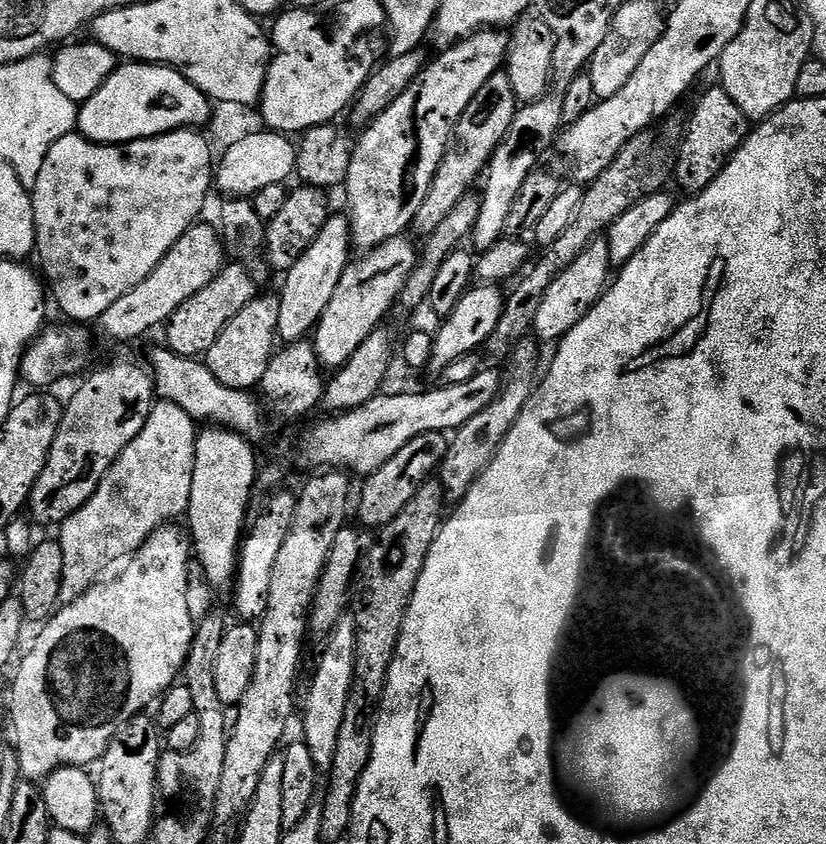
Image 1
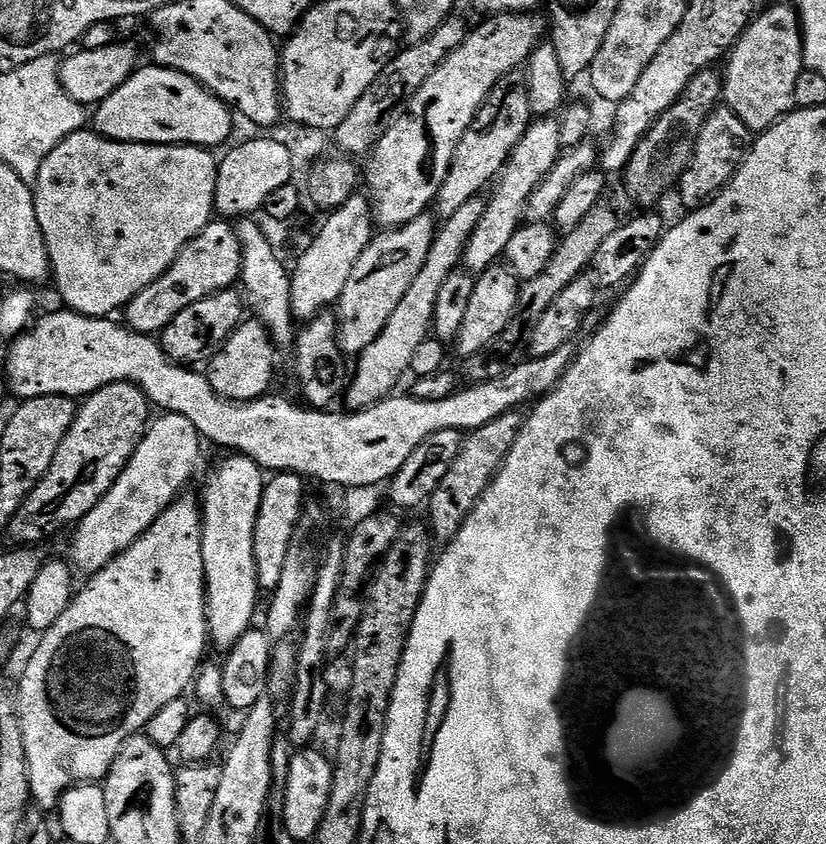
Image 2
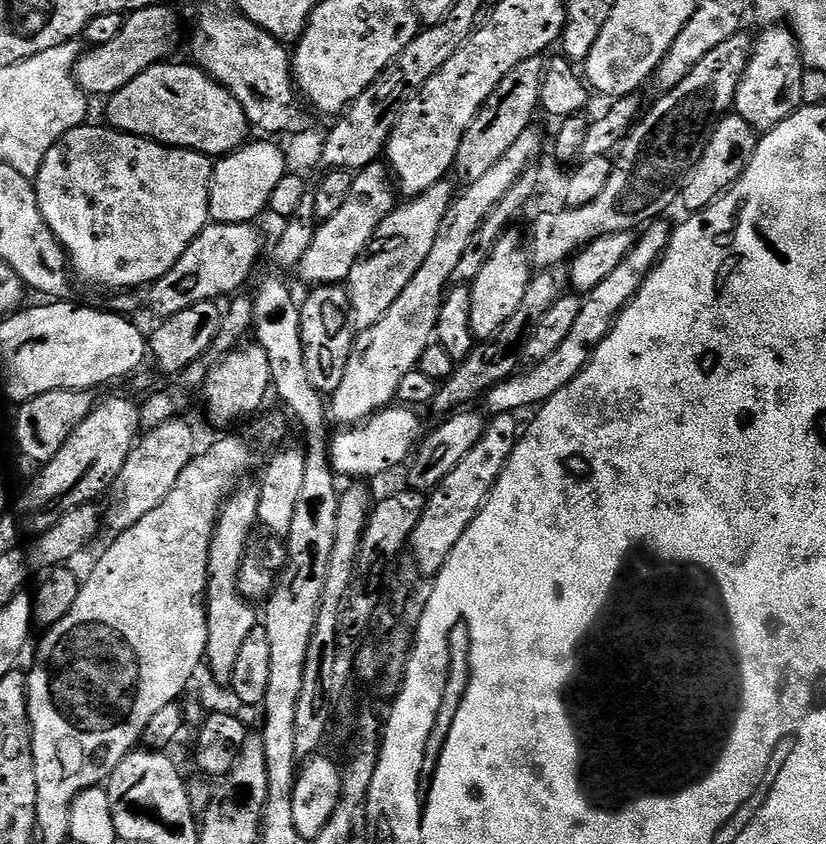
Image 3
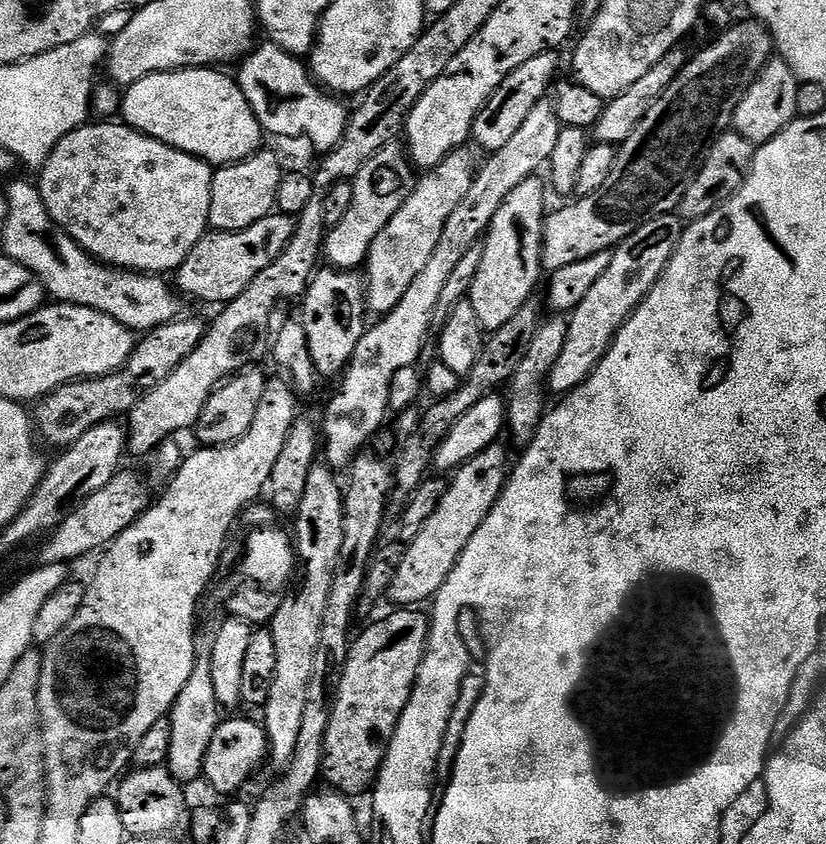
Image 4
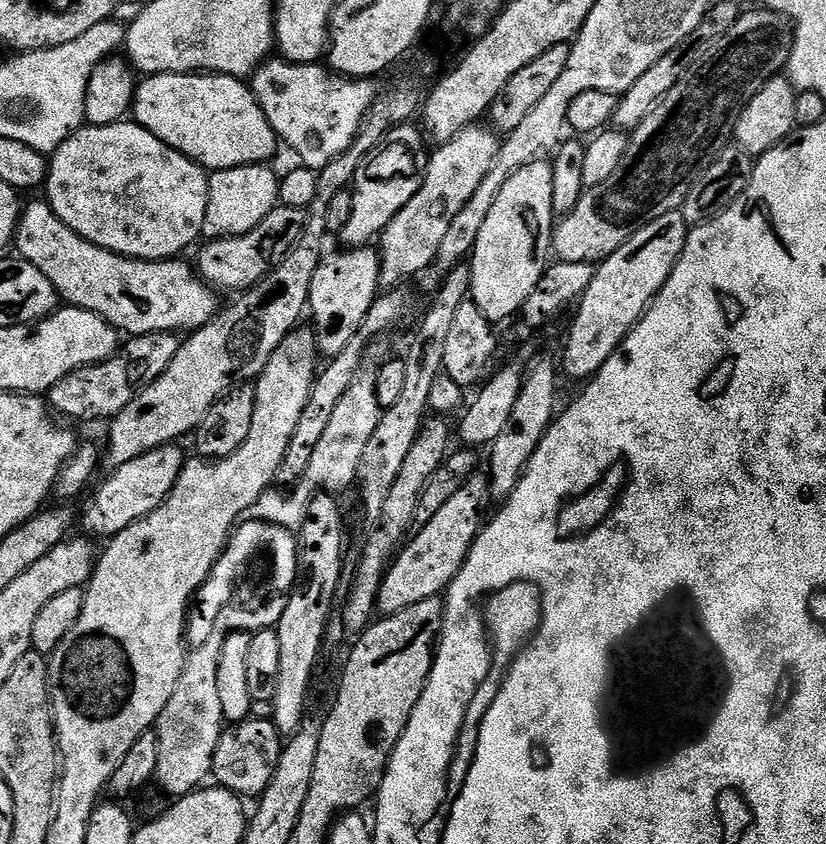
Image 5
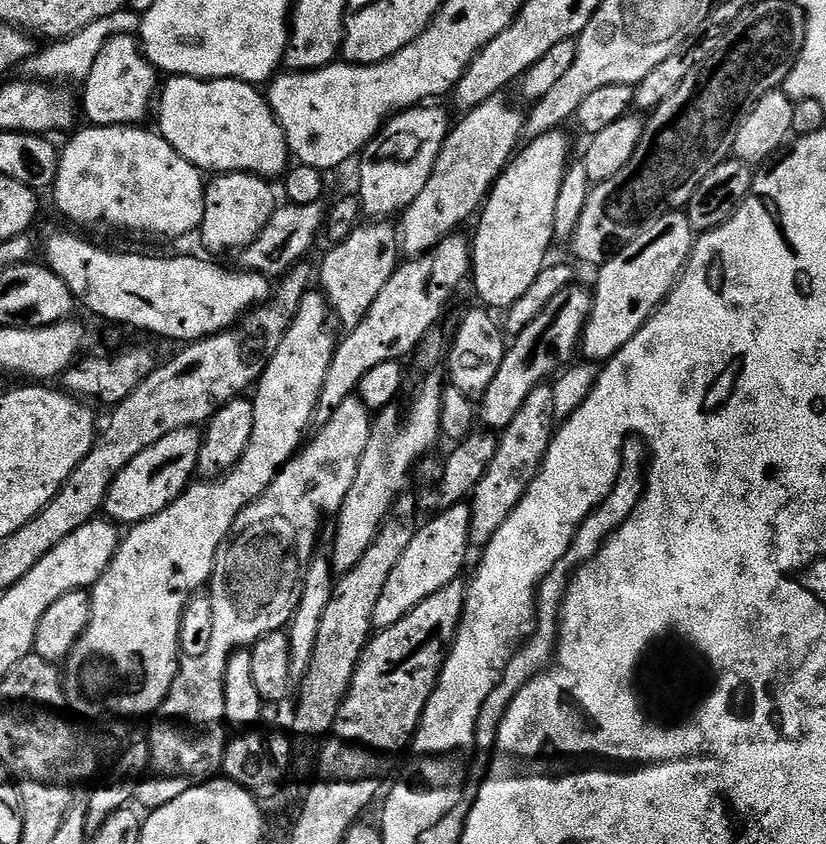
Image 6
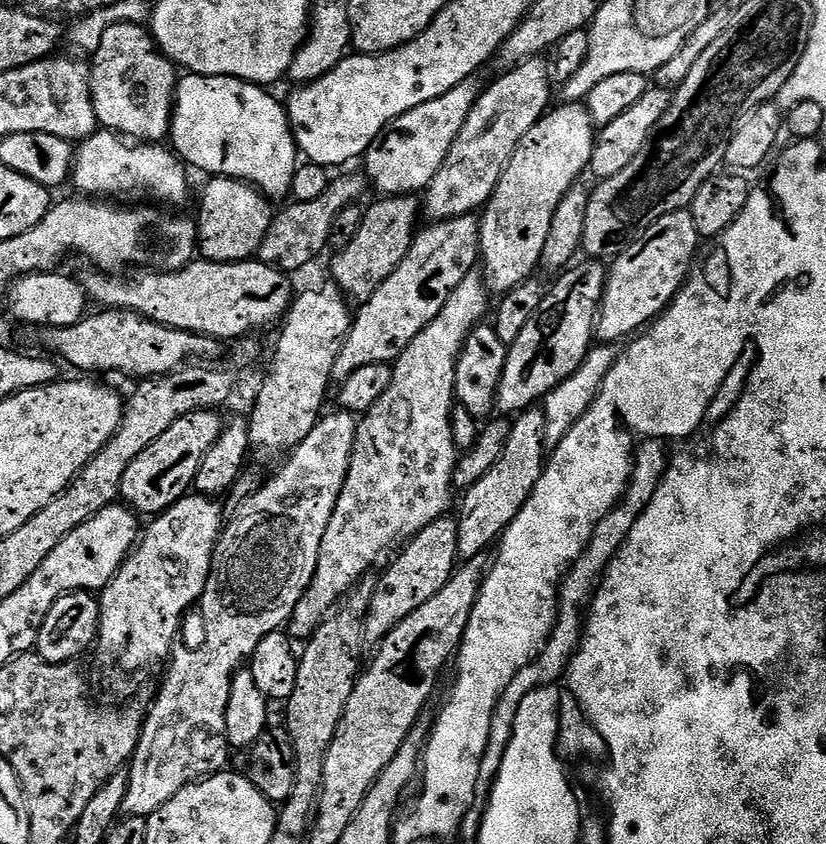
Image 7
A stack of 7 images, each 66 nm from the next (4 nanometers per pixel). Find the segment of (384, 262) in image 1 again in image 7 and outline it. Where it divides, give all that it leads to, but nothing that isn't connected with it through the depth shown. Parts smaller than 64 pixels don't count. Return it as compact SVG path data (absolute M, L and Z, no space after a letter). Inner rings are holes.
M547 59L523 60L505 72L508 73L481 91L474 110L470 110L470 118L466 118L466 126L462 126L462 134L454 138L454 146L450 146L450 154L442 162L442 170L434 174L423 193L423 211L427 215L429 212L433 221L471 216L483 209L491 200L518 142L526 138L526 130L533 128L549 111L548 99L552 96L554 80Z

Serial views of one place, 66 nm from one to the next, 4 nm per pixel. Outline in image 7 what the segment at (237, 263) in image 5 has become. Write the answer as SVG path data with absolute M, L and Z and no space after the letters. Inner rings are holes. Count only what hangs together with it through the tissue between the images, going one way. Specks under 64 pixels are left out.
M340 176L329 183L326 194L314 202L305 204L289 203L289 208L277 211L272 217L272 225L262 242L258 259L263 264L269 264L271 268L278 268L285 274L293 274L299 268L307 266L311 260L316 260L329 247L331 227L334 226L334 218L346 206L357 203L366 188L366 180L360 176Z

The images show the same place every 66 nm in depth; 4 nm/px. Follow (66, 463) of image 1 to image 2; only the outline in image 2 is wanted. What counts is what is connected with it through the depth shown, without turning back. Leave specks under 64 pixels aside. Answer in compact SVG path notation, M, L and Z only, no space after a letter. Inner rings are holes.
M119 382L117 384L107 384L92 392L77 407L74 422L68 427L67 434L62 438L54 458L50 462L50 470L46 470L43 478L34 486L34 490L28 492L27 498L18 506L18 512L14 514L12 521L8 523L6 531L7 538L16 546L36 546L41 543L43 536L48 536L51 532L56 532L59 528L75 525L112 488L112 483L120 477L120 471L128 465L128 459L134 454L136 445L140 442L140 437L144 435L149 423L148 408L150 401L144 395L138 384L131 382Z

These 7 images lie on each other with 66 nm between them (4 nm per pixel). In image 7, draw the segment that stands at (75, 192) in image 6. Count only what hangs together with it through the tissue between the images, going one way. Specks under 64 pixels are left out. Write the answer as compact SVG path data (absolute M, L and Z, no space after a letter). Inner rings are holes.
M97 130L89 140L75 149L71 183L76 183L77 193L88 198L124 198L120 196L153 196L161 205L180 204L188 196L188 172L175 151L159 143L129 142L125 137L107 130Z

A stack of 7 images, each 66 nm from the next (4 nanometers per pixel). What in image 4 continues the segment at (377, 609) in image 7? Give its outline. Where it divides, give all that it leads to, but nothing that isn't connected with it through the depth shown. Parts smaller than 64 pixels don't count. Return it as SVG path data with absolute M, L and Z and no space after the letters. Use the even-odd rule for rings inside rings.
M497 442L486 446L486 450L471 456L463 466L451 473L446 494L442 494L442 502L438 502L438 510L426 518L413 540L407 541L404 557L387 594L387 599L393 600L393 605L420 606L423 600L431 601L440 593L462 550L466 550L478 526L486 522L492 508L500 501L500 494L510 475L509 445L505 444Z

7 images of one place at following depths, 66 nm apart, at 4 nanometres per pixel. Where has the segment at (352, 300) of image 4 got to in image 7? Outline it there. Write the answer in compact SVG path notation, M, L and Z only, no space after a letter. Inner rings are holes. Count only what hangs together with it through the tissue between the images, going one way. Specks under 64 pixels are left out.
M415 195L385 196L377 201L364 208L362 226L358 226L350 244L332 256L331 279L345 297L356 299L356 302L367 300L390 274L394 274L394 270L398 270L416 238L416 219L422 216L422 204Z

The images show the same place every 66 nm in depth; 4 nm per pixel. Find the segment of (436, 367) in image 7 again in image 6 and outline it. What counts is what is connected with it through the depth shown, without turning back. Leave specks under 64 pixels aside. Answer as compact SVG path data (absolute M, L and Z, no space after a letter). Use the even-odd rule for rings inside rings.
M428 376L420 384L420 389L412 396L412 405L405 414L405 424L400 428L400 412L396 406L389 406L375 417L372 429L372 441L358 462L358 474L354 478L354 486L350 486L350 494L342 502L340 511L335 513L336 537L332 540L330 559L333 569L343 574L351 570L366 554L366 550L380 533L384 519L392 509L396 499L405 495L408 475L412 467L442 440L440 431L440 415L442 414L442 394L445 385L440 384L436 376Z

